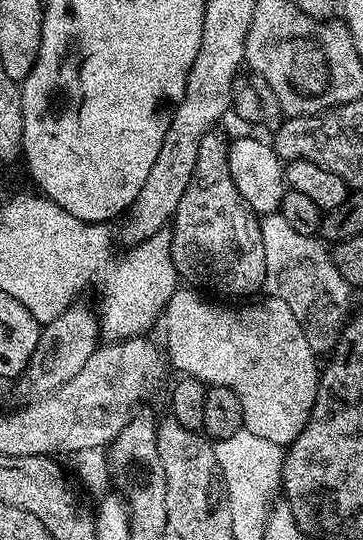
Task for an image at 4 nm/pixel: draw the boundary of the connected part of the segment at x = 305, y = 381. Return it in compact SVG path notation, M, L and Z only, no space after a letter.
M177 287L163 310L162 326L164 324L164 336L168 339L166 352L173 367L177 368L177 373L203 380L205 385L234 390L242 402L247 432L266 438L266 442L290 446L308 424L316 405L321 374L321 369L316 368L317 353L310 350L310 342L306 342L306 334L302 334L302 326L298 326L294 310L290 310L290 306L277 296L245 303L248 304L245 308L223 308L220 304L203 300L199 295L203 296L191 287Z

